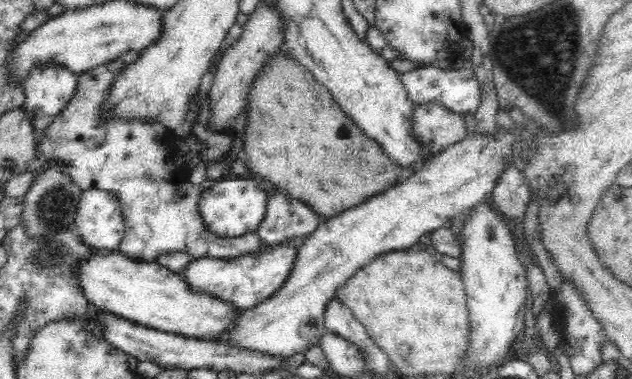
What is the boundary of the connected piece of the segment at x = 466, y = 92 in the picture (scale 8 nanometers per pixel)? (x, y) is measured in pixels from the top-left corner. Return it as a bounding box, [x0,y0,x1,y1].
[399,65,482,115]

